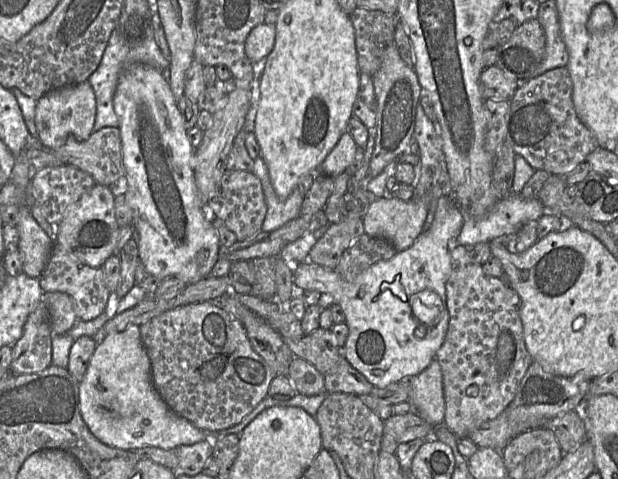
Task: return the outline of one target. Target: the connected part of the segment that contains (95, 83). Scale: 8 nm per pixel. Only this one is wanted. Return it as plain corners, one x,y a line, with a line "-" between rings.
117,25
113,30
96,70
89,76
96,99
96,117
92,132
103,127
119,128
119,120
114,111
113,98
122,72
128,67
141,64
157,69
170,84
170,63
166,60
156,42
153,26
150,25
137,41
127,41
123,30

